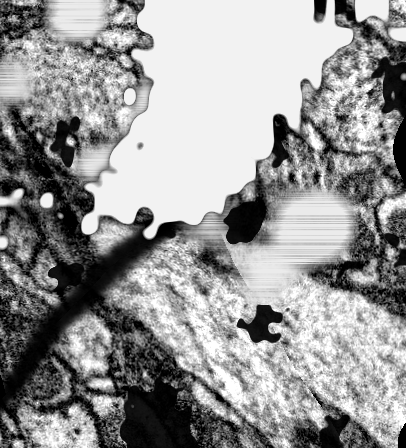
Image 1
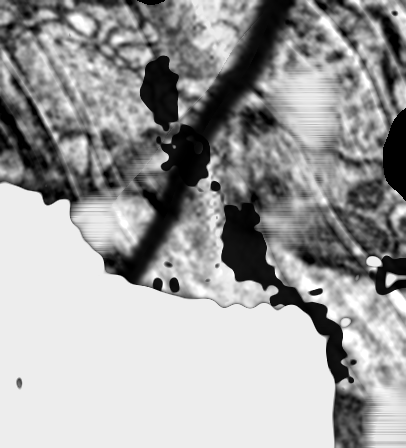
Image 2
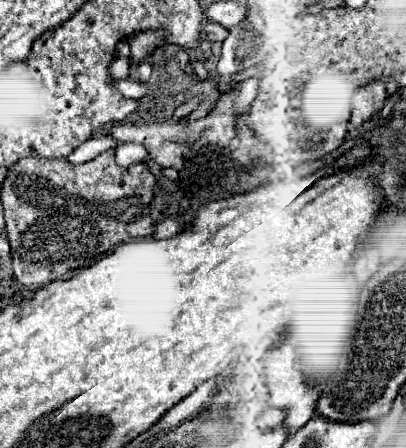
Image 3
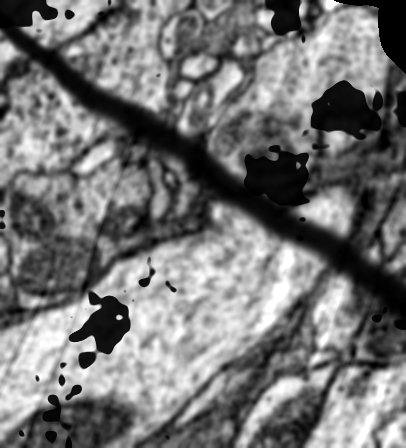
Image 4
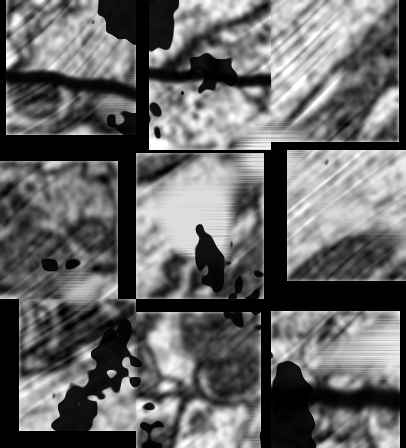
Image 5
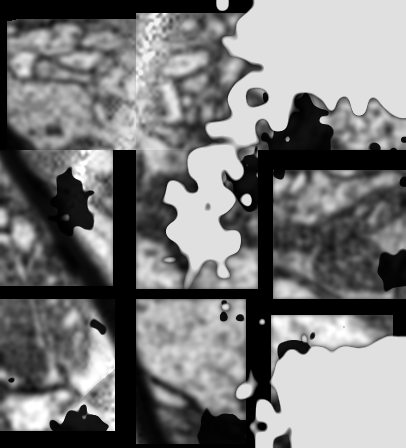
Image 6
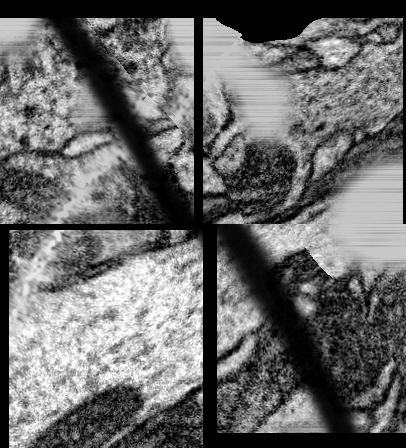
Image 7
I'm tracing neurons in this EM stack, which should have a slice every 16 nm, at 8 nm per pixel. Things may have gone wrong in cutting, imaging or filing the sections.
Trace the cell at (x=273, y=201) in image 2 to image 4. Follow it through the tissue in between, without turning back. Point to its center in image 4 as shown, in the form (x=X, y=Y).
(x=61, y=244)

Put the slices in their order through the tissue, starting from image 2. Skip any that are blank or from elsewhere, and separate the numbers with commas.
2, 1, 4, 5, 3, 7, 6

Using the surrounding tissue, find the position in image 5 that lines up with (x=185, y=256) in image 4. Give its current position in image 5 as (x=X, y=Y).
(x=49, y=389)

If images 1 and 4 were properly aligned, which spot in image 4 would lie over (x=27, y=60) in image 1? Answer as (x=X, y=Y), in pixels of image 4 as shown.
(x=365, y=41)

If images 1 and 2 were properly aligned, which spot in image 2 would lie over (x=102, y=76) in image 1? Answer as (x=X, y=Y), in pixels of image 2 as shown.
(x=122, y=84)

